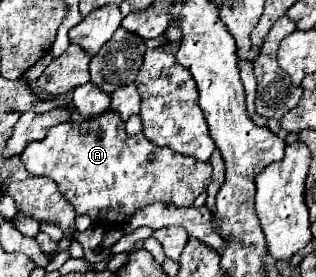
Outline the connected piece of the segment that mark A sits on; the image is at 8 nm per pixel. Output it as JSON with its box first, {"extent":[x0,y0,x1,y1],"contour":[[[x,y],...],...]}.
{"extent":[21,112,211,228],"contour":[[[107,112],[97,118],[79,122],[79,124],[59,124],[49,130],[47,138],[41,142],[27,144],[21,154],[21,162],[35,176],[47,176],[57,182],[61,194],[75,206],[77,214],[89,214],[95,226],[101,228],[117,228],[121,226],[137,208],[151,202],[165,202],[175,206],[191,206],[195,198],[207,190],[211,182],[211,164],[197,162],[197,158],[189,158],[173,152],[167,146],[151,144],[143,134],[127,136],[125,122],[115,114]]]}

